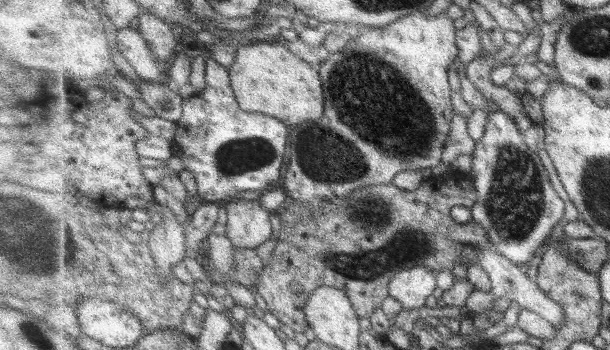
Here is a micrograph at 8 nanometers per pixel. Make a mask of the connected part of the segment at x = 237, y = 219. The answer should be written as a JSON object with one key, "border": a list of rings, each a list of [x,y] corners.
{"border":[[[235,198],[228,203],[226,210],[227,225],[225,234],[234,243],[235,248],[258,248],[274,234],[272,232],[272,222],[270,222],[270,216],[274,212],[264,208],[260,201]]]}

